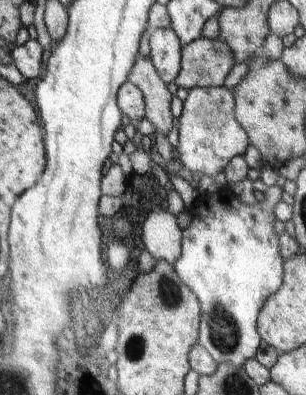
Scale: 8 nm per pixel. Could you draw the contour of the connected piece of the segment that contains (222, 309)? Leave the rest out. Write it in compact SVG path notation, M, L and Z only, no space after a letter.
M225 186L217 194L205 196L205 206L191 206L191 224L181 232L181 256L173 264L175 274L181 282L197 296L201 304L199 318L199 344L213 356L217 364L233 364L235 368L243 368L247 360L253 360L261 342L257 334L257 316L261 306L269 296L273 296L283 284L283 258L279 254L279 236L273 232L275 206L281 202L283 190L271 186L265 190L265 202L247 206L241 204L239 198Z

